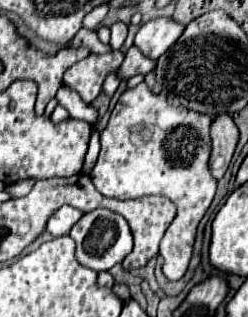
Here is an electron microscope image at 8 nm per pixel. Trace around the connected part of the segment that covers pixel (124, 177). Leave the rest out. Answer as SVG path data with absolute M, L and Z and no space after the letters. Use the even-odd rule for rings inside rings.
M142 82L130 90L126 90L118 104L112 110L112 116L100 134L100 158L90 174L92 184L100 190L100 194L110 196L110 198L140 198L140 196L166 196L170 198L176 206L176 218L172 220L172 232L166 232L160 244L160 256L164 258L162 272L168 280L180 280L188 268L190 256L192 256L192 246L194 246L194 236L198 222L206 214L208 206L214 200L216 194L216 178L210 174L208 168L208 158L210 158L210 122L212 118L206 114L190 112L186 108L172 108L164 98L152 94L148 86ZM170 110L170 120L162 120L160 116Z

